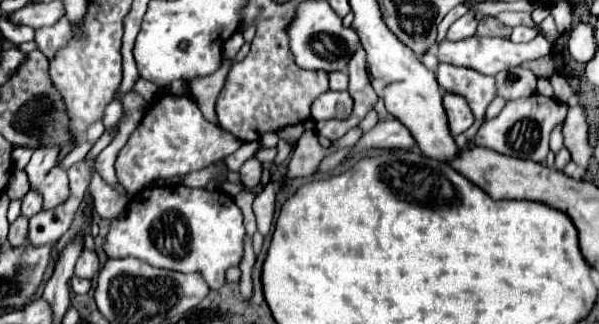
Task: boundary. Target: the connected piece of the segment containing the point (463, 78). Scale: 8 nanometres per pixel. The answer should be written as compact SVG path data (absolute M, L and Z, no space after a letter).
M441 63L437 71L437 79L439 79L441 89L463 95L467 103L471 105L471 111L477 119L485 117L487 105L497 97L495 77L481 75L467 67L455 67L455 65Z

